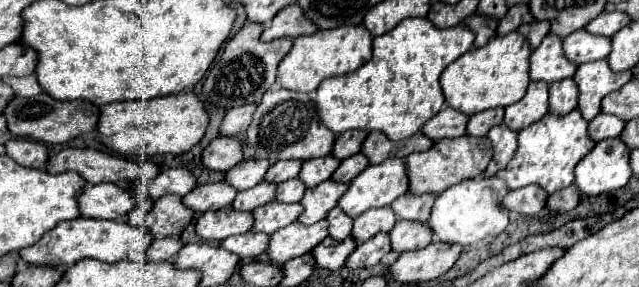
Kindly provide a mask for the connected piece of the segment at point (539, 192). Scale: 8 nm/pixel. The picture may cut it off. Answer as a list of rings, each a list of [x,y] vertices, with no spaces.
[[[524,186],[518,190],[510,190],[504,198],[504,206],[512,212],[524,214],[524,216],[536,216],[540,210],[546,208],[548,194],[540,186]]]

